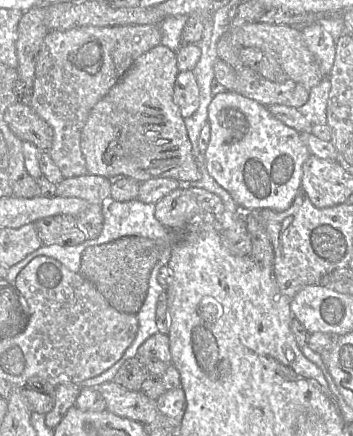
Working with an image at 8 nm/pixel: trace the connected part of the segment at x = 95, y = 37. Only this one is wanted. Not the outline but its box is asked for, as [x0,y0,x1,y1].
[30,24,159,179]

